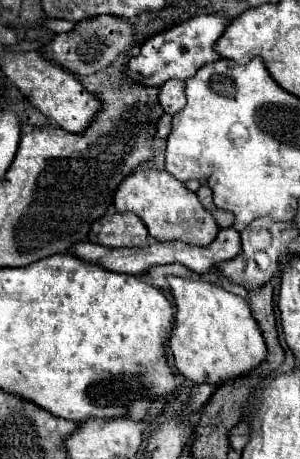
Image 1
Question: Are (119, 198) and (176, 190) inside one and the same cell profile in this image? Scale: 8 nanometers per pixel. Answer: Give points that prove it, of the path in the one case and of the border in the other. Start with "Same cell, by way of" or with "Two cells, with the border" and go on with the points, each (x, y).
Same cell, by way of (138, 182), (171, 200)

